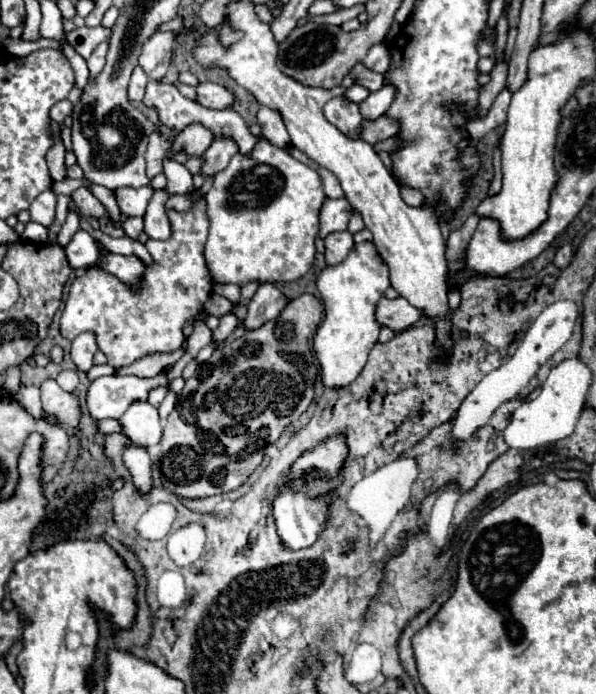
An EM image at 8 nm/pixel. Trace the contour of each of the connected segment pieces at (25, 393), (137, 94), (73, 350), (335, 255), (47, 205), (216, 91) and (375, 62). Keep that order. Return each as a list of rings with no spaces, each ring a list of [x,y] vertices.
[[[20,386],[20,390],[14,394],[14,398],[34,418],[40,418],[42,416],[42,402],[40,402],[40,388],[38,386]]]
[[[136,66],[134,72],[132,72],[132,78],[130,78],[130,86],[128,86],[128,98],[130,98],[132,102],[140,102],[140,100],[144,98],[146,82],[148,82],[146,72],[144,72],[140,66]]]
[[[80,334],[72,340],[70,346],[70,358],[76,364],[76,368],[80,372],[86,372],[92,368],[92,360],[94,360],[94,352],[96,352],[96,338],[94,334]]]
[[[334,232],[334,234],[328,234],[324,238],[324,256],[327,265],[334,266],[338,262],[342,262],[346,258],[346,254],[350,252],[350,248],[354,246],[354,240],[352,240],[352,234],[350,232]]]
[[[52,190],[42,192],[32,204],[30,204],[30,220],[38,222],[42,226],[52,226],[54,218],[56,218],[56,196]]]
[[[204,82],[198,84],[196,90],[198,90],[198,102],[206,108],[230,108],[234,104],[234,92],[228,90],[226,86]]]
[[[384,42],[374,44],[374,46],[368,50],[368,54],[366,54],[366,58],[362,60],[362,64],[364,64],[366,68],[374,70],[374,72],[382,72],[382,74],[384,74],[384,72],[388,70],[388,66],[390,66],[388,44],[384,44]]]

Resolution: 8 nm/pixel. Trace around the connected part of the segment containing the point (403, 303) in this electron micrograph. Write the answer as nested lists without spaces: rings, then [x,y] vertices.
[[[398,296],[396,300],[382,298],[382,302],[378,302],[378,322],[382,326],[392,328],[394,332],[402,332],[402,330],[410,328],[422,316],[424,316],[424,312],[420,308],[414,308],[402,296]]]

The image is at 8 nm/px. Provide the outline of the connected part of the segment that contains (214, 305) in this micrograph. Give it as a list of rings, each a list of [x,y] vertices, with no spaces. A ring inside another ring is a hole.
[[[212,294],[210,302],[206,302],[206,306],[204,306],[204,312],[210,312],[212,316],[218,316],[218,318],[230,310],[232,310],[232,302],[226,300],[224,296],[218,296],[218,294]]]

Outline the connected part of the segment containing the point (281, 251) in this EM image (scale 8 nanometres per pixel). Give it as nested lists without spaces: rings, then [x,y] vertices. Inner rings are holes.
[[[252,150],[250,154],[236,154],[230,164],[218,172],[214,176],[214,184],[210,188],[210,192],[206,194],[206,202],[208,202],[208,218],[210,218],[210,232],[208,232],[208,242],[206,242],[206,250],[204,250],[204,256],[206,256],[206,262],[208,262],[208,268],[210,268],[210,274],[212,274],[212,280],[214,282],[220,282],[220,284],[238,284],[238,286],[244,286],[248,282],[290,282],[290,280],[298,280],[300,276],[304,276],[312,262],[314,262],[314,254],[316,254],[316,248],[314,248],[314,238],[318,234],[318,214],[320,214],[320,208],[324,204],[326,196],[322,194],[322,182],[318,178],[318,174],[308,168],[306,164],[294,160],[286,150]]]

